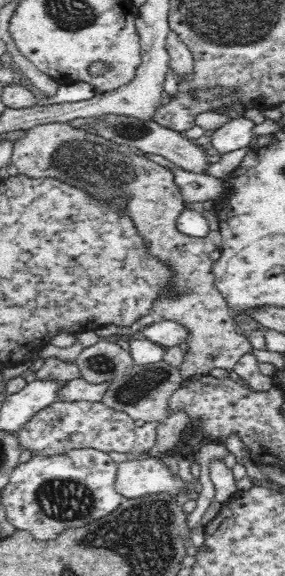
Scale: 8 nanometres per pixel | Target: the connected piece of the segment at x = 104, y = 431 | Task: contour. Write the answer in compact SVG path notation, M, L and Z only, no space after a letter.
M55 401L41 409L16 434L20 447L31 455L61 455L75 449L95 449L105 453L146 453L157 443L158 423L135 427L135 420L122 411L115 411L102 402Z

